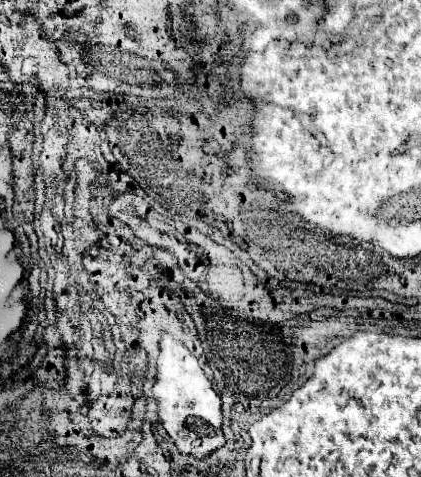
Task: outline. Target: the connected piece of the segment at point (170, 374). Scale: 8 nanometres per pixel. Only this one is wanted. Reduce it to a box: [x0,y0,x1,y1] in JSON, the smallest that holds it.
[153,333,225,459]

